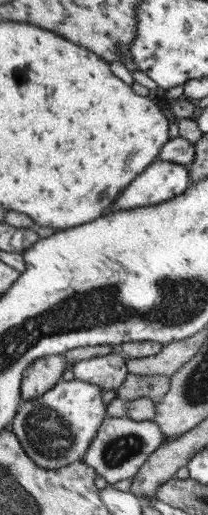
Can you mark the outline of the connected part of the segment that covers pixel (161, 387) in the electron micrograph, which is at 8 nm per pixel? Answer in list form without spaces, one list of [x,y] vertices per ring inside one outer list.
[[[128,373],[126,380],[116,389],[116,395],[127,400],[148,397],[156,404],[169,390],[170,376]]]

